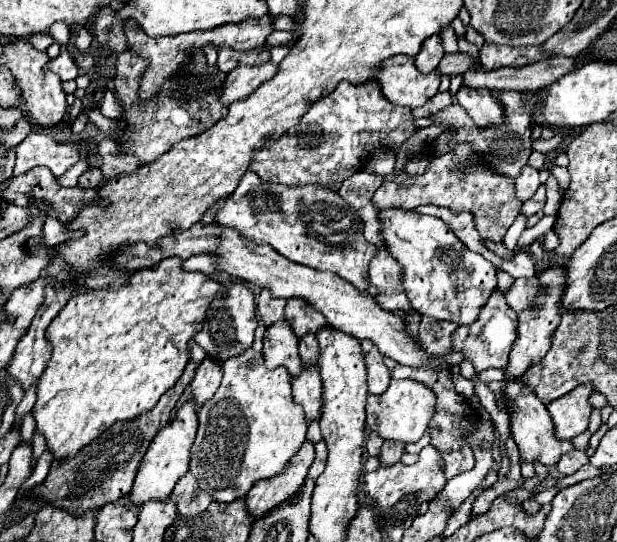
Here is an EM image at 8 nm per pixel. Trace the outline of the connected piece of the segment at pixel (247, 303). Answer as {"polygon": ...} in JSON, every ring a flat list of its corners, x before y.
{"polygon":[[239,280,223,284,223,290,211,300,207,316,203,320,203,328,195,334,195,342,205,348,207,356,217,360,227,360,243,350,251,348,257,330,257,312,255,312,255,298,253,292]]}

